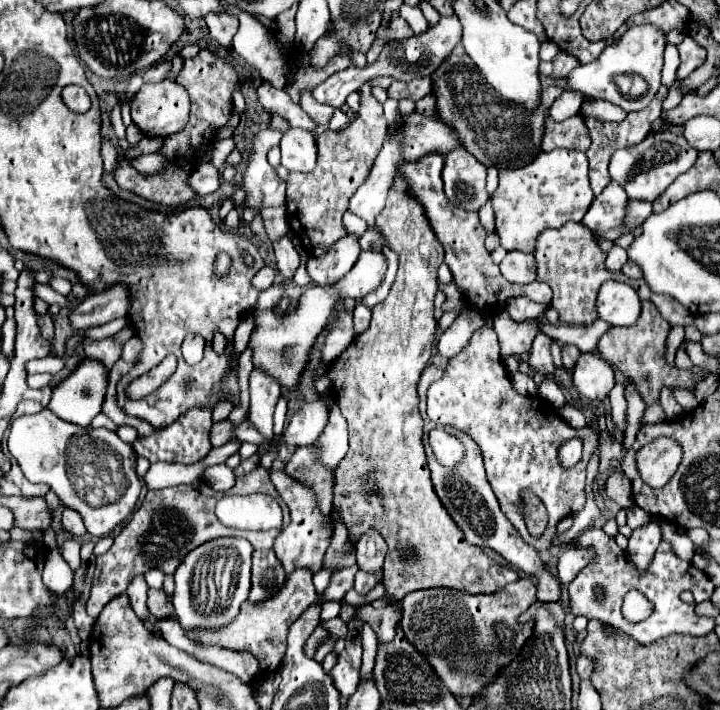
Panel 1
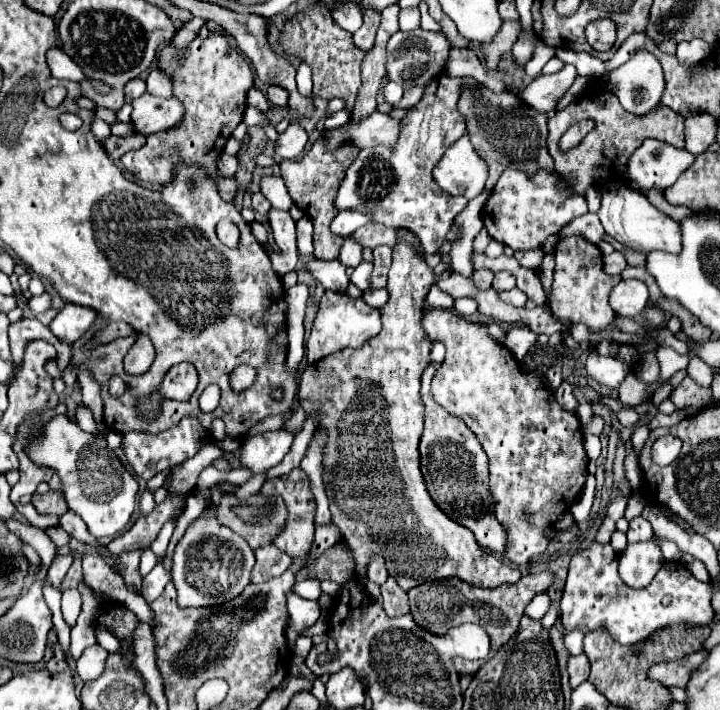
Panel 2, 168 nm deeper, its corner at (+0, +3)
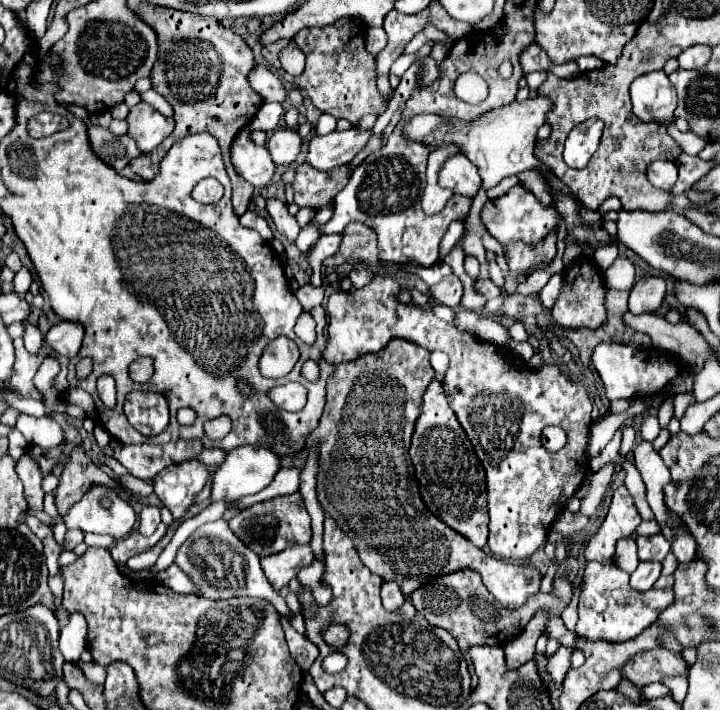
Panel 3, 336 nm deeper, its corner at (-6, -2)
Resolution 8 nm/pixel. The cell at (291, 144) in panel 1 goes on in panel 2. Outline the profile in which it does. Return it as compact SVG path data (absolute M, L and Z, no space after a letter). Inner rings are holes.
M291 123L283 133L279 133L279 139L275 143L275 153L281 159L297 159L307 145L307 133L299 123Z

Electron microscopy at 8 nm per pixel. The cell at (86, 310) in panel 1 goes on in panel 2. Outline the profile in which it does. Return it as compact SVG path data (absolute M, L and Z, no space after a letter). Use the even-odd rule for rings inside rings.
M67 303L59 315L53 319L49 329L65 343L75 343L97 319L97 311L91 307L81 307Z

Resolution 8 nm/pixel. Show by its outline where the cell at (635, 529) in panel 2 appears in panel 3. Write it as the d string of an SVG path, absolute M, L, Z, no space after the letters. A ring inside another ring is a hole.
M663 534L649 536L649 538L639 536L637 546L639 546L639 560L641 562L663 562L667 552L671 550L671 544L667 542L667 538Z

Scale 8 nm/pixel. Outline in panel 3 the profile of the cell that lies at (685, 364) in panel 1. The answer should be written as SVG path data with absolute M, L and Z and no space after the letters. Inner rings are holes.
M667 398L663 404L661 404L661 408L659 408L659 414L657 414L657 420L659 420L659 426L661 428L667 428L667 424L669 424L669 420L671 420L671 410L673 410L673 400L671 398Z

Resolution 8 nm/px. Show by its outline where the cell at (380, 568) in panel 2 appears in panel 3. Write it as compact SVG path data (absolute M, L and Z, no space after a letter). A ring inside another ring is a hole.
M383 582L381 598L383 598L383 608L387 612L397 612L403 606L403 602L407 600L395 582Z

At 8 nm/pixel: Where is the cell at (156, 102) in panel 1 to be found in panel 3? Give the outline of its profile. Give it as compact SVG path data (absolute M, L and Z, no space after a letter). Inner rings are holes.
M139 102L129 110L127 116L127 134L137 142L143 154L149 154L157 148L171 132L173 132L173 118L165 118L153 106Z

